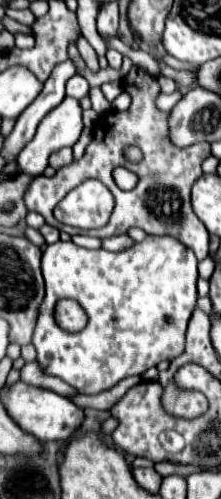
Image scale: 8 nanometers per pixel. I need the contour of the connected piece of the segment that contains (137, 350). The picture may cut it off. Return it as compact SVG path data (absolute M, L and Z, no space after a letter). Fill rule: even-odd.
M146 235L142 243L134 243L130 249L124 249L124 251L106 251L106 249L96 249L96 251L90 251L90 249L84 249L84 247L78 247L74 245L72 241L64 243L64 241L58 241L54 245L48 245L44 255L42 255L42 275L44 275L44 281L46 281L46 297L38 309L38 323L36 323L36 329L34 329L34 337L32 337L32 345L36 347L38 351L38 363L40 367L50 373L50 375L56 375L60 377L62 381L66 381L68 385L72 385L74 389L78 389L80 393L86 393L86 395L96 395L96 393L102 393L102 391L108 391L112 389L118 381L122 381L124 377L130 377L130 375L142 375L144 371L148 371L150 367L156 367L160 361L172 361L180 355L180 351L184 351L184 333L186 333L186 325L188 325L188 319L196 307L196 299L198 299L198 293L196 293L196 279L198 279L198 269L196 269L198 261L196 257L192 255L192 251L188 251L188 247L184 247L176 237L172 235ZM60 299L74 299L82 309L84 313L88 315L88 321L98 321L98 329L94 327L94 331L100 333L100 345L96 347L96 341L94 345L90 345L90 341L82 341L80 335L82 333L70 333L66 329L62 329L58 323L54 323L54 305L60 301ZM108 315L116 315L116 329L110 329L114 325L104 325L106 319L110 319Z

